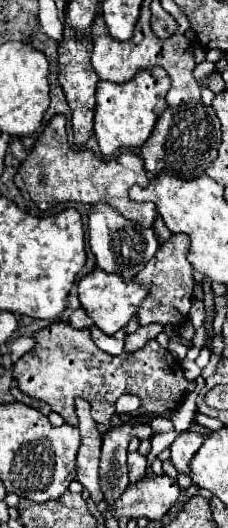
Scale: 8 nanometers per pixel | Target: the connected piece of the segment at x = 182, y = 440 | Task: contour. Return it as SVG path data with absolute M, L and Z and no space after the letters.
M181 433L173 445L169 447L171 449L171 461L175 465L175 469L183 475L189 475L189 463L195 455L195 451L199 451L201 443L205 441L205 435L201 433Z

